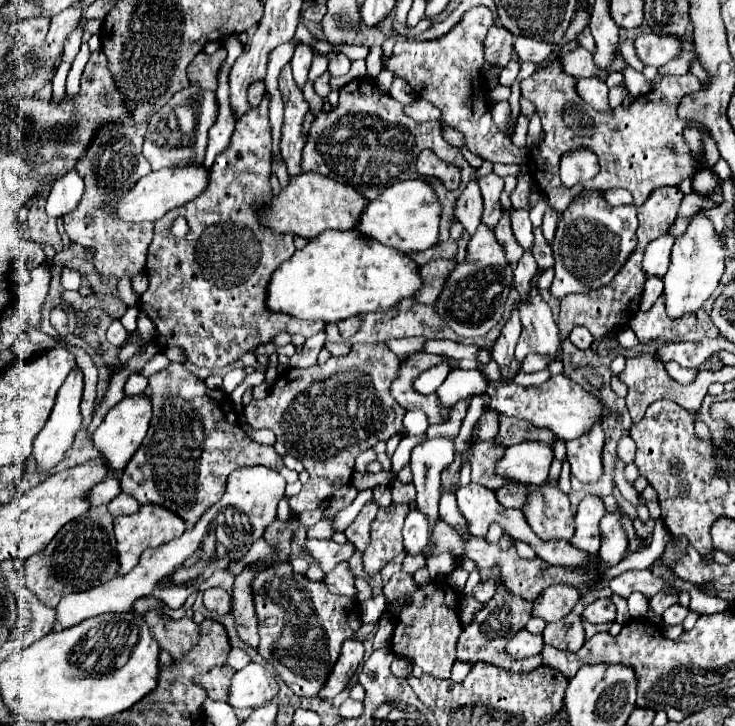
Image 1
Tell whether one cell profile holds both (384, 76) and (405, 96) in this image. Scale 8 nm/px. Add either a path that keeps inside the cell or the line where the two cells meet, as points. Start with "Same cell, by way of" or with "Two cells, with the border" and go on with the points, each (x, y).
Two cells, with the border (390, 95), (390, 90), (392, 88), (392, 83), (394, 82), (395, 75)

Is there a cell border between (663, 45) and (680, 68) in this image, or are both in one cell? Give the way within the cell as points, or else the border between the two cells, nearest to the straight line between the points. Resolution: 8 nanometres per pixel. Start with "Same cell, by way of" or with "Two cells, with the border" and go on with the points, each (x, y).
Two cells, with the border (659, 69), (662, 69), (662, 66), (665, 66), (668, 62), (674, 61), (674, 58), (684, 56), (684, 51), (687, 47)

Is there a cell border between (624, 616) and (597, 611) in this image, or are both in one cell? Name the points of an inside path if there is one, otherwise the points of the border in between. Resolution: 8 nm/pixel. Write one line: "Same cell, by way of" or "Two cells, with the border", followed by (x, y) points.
Two cells, with the border (611, 598), (613, 604), (616, 607), (615, 622)

